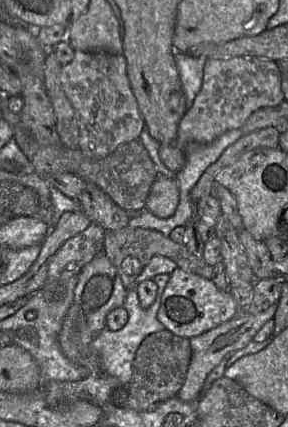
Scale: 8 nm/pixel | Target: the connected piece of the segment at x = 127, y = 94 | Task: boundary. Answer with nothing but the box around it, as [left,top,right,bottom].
[60,50,145,159]

